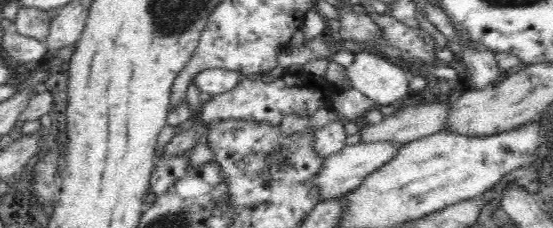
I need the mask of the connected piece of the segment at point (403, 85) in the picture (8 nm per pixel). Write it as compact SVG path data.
M357 52L346 73L353 87L379 106L408 96L409 82L403 69L378 53Z

